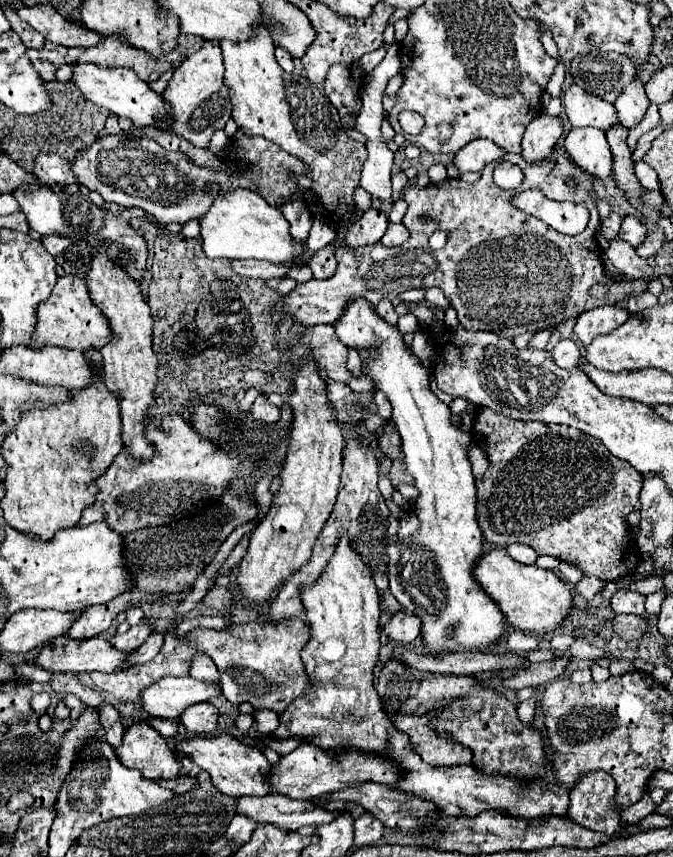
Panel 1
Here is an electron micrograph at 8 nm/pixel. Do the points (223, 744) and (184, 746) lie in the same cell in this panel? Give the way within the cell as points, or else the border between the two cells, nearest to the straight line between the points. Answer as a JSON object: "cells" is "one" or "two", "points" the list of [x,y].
{"cells":"one","points":[[203,747]]}

